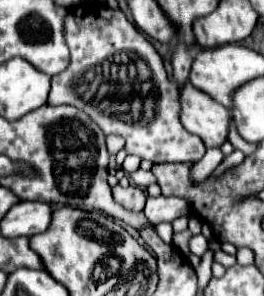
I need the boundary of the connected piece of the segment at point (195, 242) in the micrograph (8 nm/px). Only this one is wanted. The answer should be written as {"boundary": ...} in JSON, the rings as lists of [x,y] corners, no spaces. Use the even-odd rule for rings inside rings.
{"boundary":[[[201,233],[191,239],[191,253],[197,256],[203,256],[208,250],[208,240]]]}

